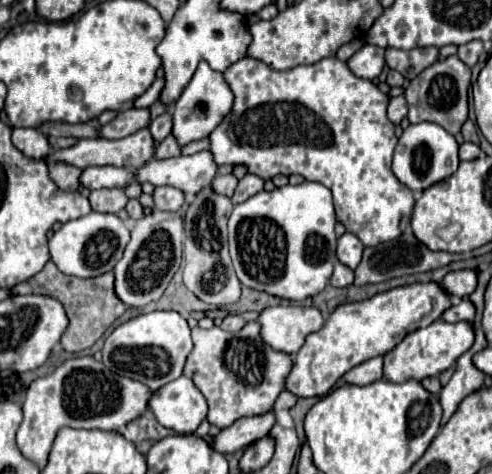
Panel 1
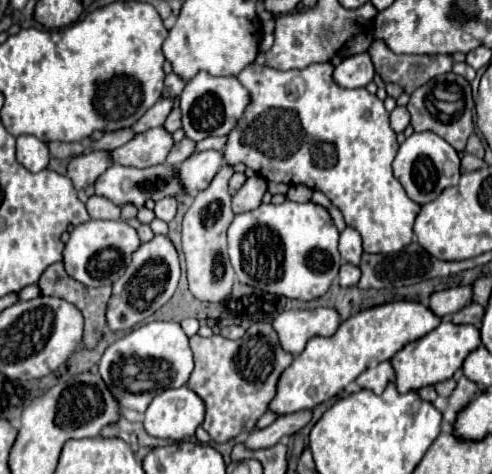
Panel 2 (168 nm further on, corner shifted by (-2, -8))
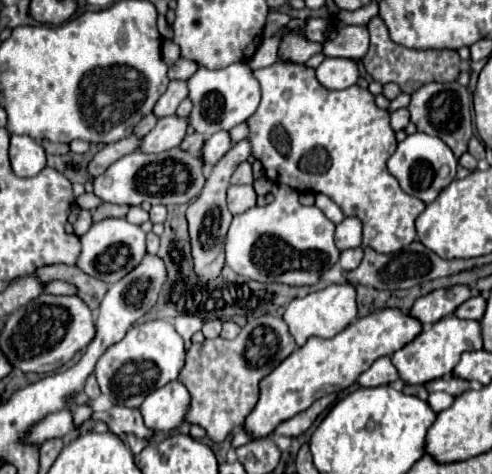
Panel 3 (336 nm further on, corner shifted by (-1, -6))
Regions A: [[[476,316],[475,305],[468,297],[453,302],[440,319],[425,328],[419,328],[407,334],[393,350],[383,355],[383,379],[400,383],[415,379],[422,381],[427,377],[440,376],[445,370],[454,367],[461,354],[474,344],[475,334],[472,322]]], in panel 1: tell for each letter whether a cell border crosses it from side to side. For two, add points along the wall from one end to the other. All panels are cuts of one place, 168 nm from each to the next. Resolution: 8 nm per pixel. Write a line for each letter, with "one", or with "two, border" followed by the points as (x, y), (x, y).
A: two, border (439, 319), (449, 322), (469, 321), (471, 323)

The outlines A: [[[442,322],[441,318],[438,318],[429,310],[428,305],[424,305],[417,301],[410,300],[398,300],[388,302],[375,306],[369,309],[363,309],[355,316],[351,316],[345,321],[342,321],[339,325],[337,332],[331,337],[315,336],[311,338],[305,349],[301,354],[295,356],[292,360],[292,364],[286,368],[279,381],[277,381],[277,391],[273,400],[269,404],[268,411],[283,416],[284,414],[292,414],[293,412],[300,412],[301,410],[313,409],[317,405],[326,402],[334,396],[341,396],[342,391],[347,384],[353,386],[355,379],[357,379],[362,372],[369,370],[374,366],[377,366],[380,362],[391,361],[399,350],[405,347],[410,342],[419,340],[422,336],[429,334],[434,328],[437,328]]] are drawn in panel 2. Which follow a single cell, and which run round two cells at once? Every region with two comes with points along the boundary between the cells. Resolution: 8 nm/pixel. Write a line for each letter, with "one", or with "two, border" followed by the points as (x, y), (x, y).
A: one

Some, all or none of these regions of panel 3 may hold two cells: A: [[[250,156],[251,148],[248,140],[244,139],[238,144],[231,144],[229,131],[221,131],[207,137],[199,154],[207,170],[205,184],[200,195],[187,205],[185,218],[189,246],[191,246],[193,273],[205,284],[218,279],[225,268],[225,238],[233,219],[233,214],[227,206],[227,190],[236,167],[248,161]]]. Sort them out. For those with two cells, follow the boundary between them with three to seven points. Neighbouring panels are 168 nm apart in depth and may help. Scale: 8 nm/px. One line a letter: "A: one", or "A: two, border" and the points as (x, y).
A: two, border (233, 144), (221, 158), (207, 171)

